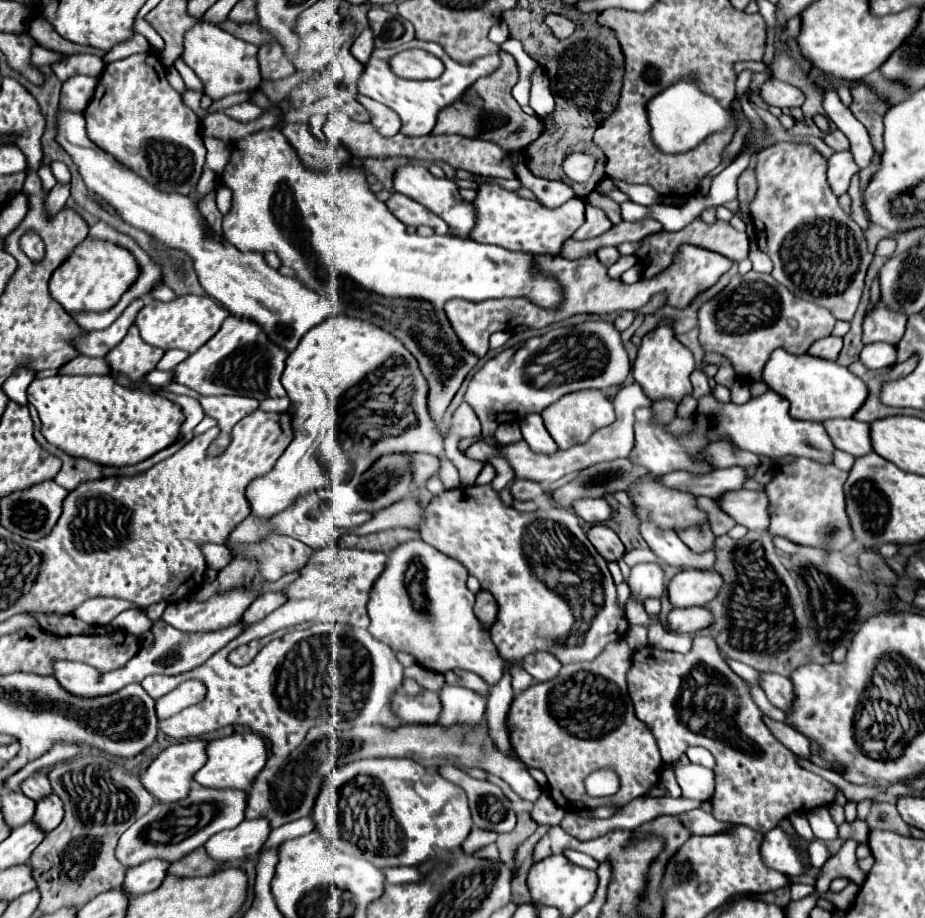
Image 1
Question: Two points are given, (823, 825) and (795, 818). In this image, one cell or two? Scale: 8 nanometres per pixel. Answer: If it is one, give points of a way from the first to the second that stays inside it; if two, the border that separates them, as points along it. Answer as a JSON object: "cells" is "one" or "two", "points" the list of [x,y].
{"cells":"two","points":[[805,814],[805,816],[808,818],[808,821],[810,822],[810,827],[814,832],[815,839]]}

